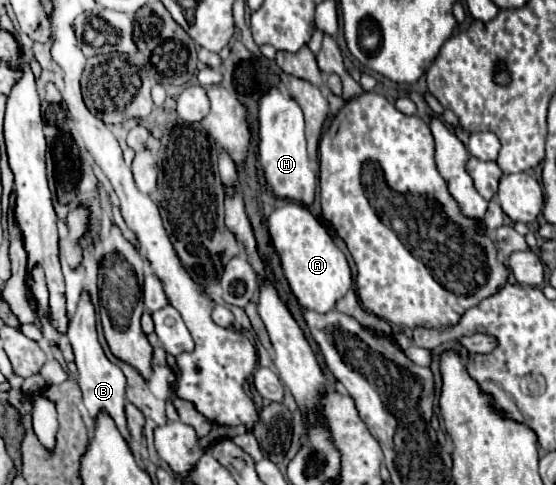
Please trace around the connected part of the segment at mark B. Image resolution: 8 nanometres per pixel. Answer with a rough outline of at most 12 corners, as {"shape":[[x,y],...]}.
{"shape":[[81,293],[69,337],[91,419],[111,415],[129,439],[125,375],[103,353]]}

